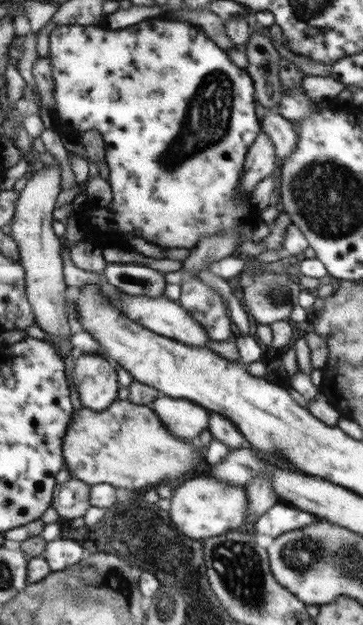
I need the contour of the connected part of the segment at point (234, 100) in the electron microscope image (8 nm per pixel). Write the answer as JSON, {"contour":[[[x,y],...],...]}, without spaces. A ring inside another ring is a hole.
{"contour":[[[150,17],[149,19],[145,19],[143,22],[139,22],[139,24],[134,24],[133,27],[127,27],[117,30],[111,30],[106,27],[100,27],[99,25],[87,25],[82,27],[81,25],[59,25],[53,28],[49,33],[49,48],[51,53],[48,55],[48,58],[51,58],[52,61],[52,71],[51,76],[54,80],[53,85],[53,98],[55,99],[55,111],[59,113],[56,116],[56,122],[58,122],[58,134],[59,135],[70,135],[70,134],[82,134],[86,130],[91,130],[92,128],[98,130],[101,133],[102,139],[104,140],[104,145],[106,148],[106,163],[108,164],[110,170],[109,184],[112,188],[113,193],[113,201],[107,208],[94,207],[91,206],[85,209],[80,216],[81,224],[85,231],[89,230],[93,235],[98,234],[101,238],[103,232],[114,231],[122,236],[123,245],[128,245],[128,243],[124,240],[124,234],[132,234],[135,236],[139,236],[144,238],[147,242],[155,244],[163,249],[170,248],[186,248],[192,249],[196,243],[201,242],[202,238],[216,235],[217,233],[236,233],[236,228],[239,225],[244,225],[245,223],[245,213],[251,214],[251,204],[235,204],[237,202],[237,198],[239,198],[240,192],[240,184],[239,178],[243,176],[244,170],[244,162],[246,161],[245,154],[251,152],[251,146],[255,144],[257,138],[257,134],[259,134],[259,130],[262,130],[262,124],[259,124],[259,120],[257,120],[257,114],[255,114],[255,85],[253,84],[253,79],[249,76],[248,72],[245,70],[241,70],[239,66],[235,66],[231,60],[229,60],[229,56],[223,52],[223,48],[217,44],[203,30],[200,26],[194,25],[188,21],[171,21],[171,19],[158,19],[157,17]]]}

